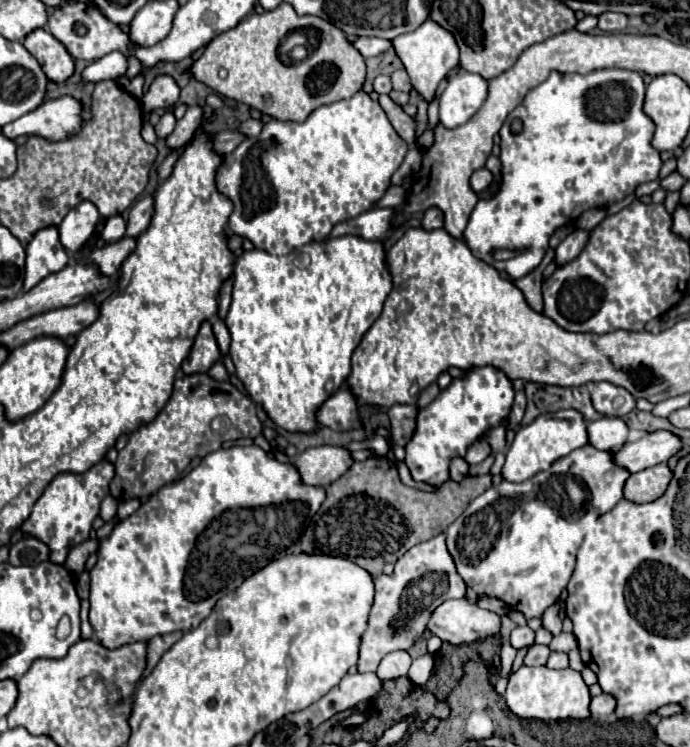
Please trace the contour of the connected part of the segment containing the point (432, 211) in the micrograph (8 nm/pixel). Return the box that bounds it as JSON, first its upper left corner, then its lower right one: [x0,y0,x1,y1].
[421,208,443,230]

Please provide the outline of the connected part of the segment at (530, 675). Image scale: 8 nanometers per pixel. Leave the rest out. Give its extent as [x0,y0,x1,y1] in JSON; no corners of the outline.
[505,666,591,720]

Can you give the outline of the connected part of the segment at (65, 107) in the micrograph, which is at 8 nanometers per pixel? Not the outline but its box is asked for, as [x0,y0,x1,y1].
[1,96,81,140]

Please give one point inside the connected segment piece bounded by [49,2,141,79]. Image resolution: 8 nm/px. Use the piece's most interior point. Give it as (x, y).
(83, 30)

